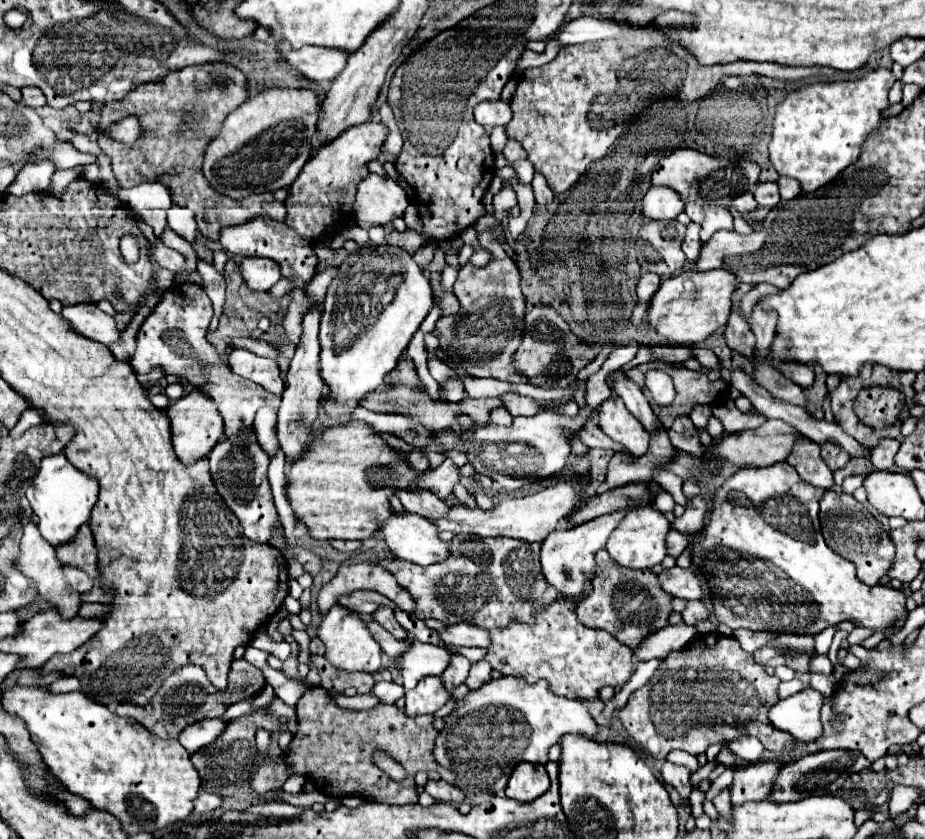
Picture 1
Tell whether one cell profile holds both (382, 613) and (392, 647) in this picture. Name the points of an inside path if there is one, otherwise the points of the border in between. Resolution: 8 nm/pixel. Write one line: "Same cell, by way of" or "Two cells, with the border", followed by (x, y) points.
Two cells, with the border (371, 619), (373, 621), (376, 621), (380, 626), (383, 626), (396, 640), (406, 641)

